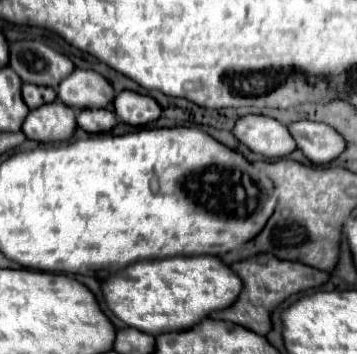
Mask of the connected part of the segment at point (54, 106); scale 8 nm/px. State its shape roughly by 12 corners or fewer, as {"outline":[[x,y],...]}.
{"outline":[[60,101],[32,109],[22,133],[40,143],[66,141],[74,109]]}

